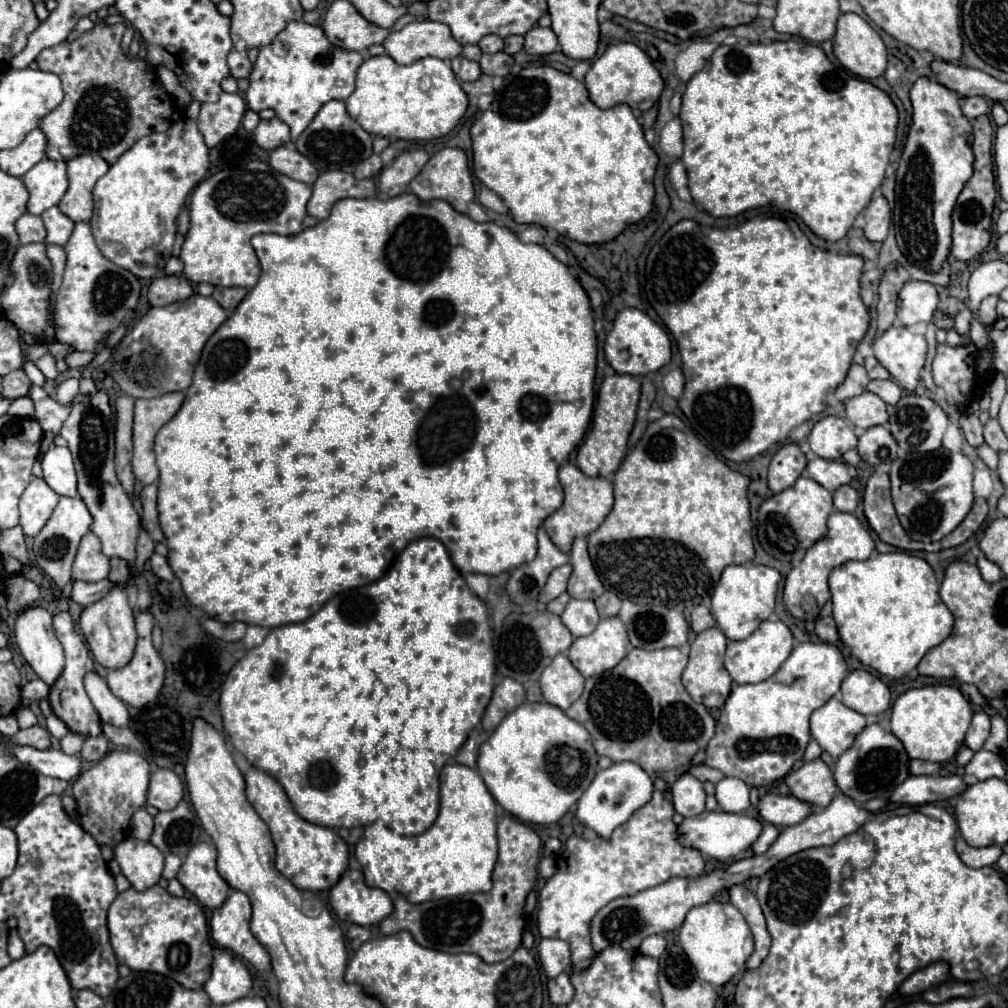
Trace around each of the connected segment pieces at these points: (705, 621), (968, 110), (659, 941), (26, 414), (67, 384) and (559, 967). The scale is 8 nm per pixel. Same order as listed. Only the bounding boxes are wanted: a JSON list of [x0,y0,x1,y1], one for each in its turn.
[[691,605,715,633],[961,97,989,119],[639,935,667,959],[9,397,33,419],[57,377,79,405],[537,939,571,977]]

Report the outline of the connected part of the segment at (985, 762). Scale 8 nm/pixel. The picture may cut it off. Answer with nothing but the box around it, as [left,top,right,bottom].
[965,749,1005,781]

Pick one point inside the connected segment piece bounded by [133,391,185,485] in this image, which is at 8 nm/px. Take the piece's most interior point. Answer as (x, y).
(150, 414)

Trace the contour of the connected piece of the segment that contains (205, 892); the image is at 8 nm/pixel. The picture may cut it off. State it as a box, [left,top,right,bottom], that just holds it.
[177,843,231,909]

